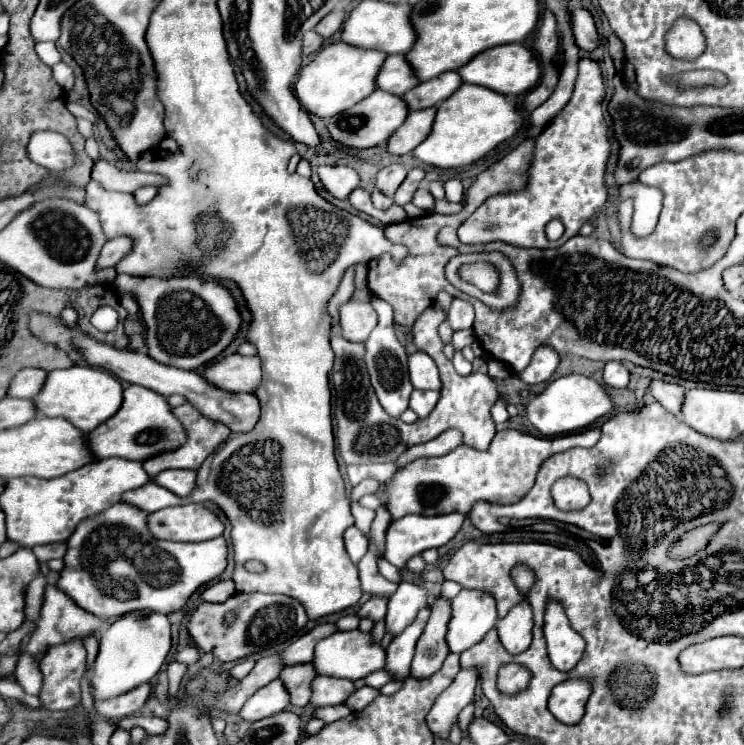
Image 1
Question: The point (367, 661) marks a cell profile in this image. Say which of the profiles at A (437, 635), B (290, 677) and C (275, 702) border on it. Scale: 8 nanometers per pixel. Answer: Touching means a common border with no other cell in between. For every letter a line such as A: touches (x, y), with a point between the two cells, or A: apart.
A: apart
B: touches (315, 667)
C: apart

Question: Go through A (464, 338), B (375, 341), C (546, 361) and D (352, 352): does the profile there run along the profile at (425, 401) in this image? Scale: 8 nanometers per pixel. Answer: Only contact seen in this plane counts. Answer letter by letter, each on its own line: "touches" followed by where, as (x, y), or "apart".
A: apart
B: touches (409, 397)
C: apart
D: touches (433, 409)

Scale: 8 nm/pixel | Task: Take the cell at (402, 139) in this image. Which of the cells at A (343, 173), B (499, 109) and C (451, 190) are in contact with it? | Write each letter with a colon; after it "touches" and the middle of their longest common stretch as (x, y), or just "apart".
A: apart
B: touches (430, 132)
C: apart

